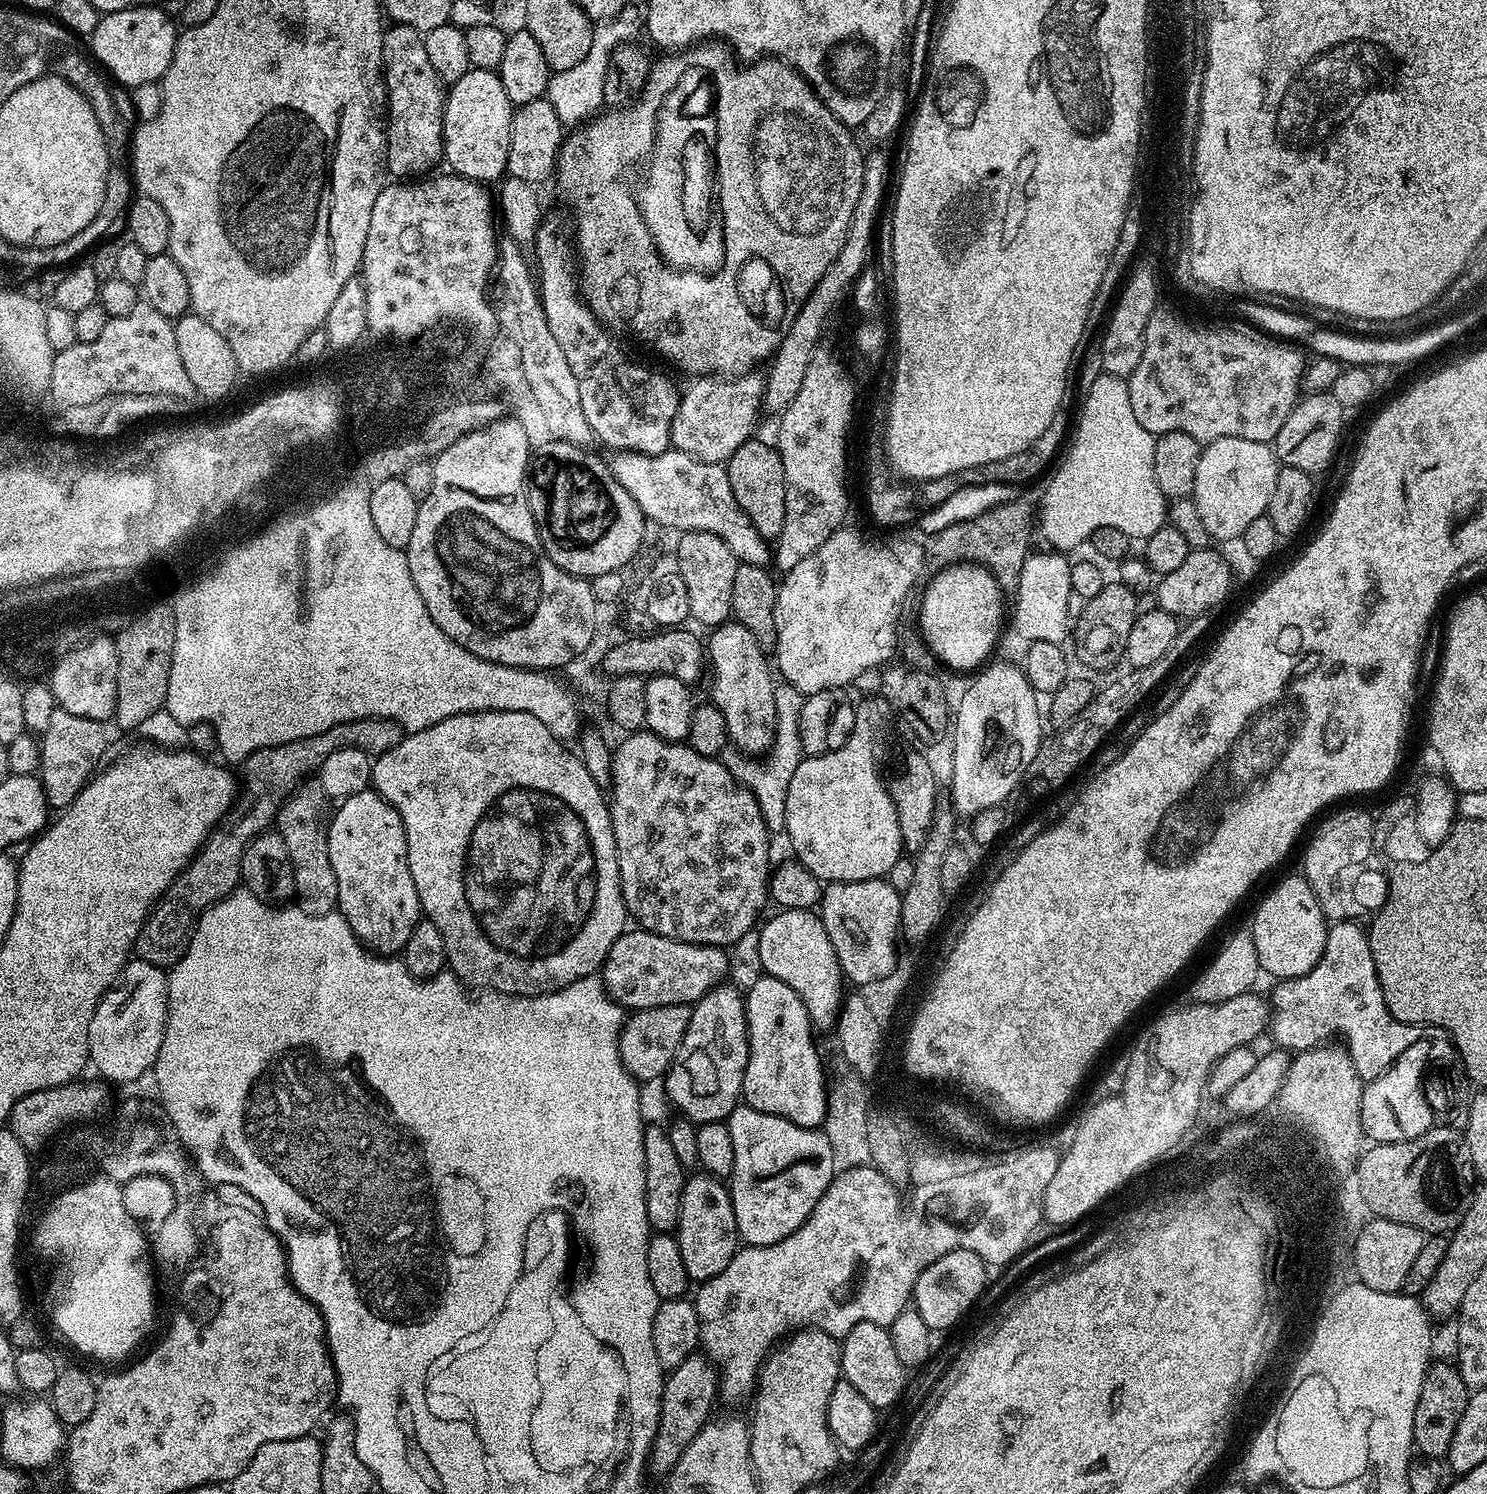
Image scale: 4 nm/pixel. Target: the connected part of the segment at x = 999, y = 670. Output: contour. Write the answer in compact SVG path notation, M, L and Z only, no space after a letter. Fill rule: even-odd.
M991 664L975 673L976 681L965 690L960 705L957 708L955 705L954 708L954 731L950 736L950 803L960 818L971 818L982 810L1003 805L1003 800L1015 788L1021 787L1024 772L1030 766L1030 762L1034 762L1034 754L1038 754L1042 743L1042 708L1041 705L1040 708L1036 705L1038 693L1024 677L1023 667Z

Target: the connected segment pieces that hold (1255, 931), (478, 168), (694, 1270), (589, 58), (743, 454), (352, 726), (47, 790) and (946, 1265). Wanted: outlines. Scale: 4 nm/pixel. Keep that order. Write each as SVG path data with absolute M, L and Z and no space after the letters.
M1296 874L1278 881L1257 906L1250 925L1261 969L1276 976L1277 981L1305 976L1318 966L1322 958L1329 927L1318 898L1303 875Z
M472 68L462 74L447 89L444 102L444 160L452 167L449 169L485 186L491 185L491 180L499 181L508 170L513 111L514 105L506 98L506 90L502 90L495 71Z
M707 1174L699 1175L689 1175L685 1179L680 1224L674 1233L682 1250L682 1262L686 1262L686 1274L692 1282L703 1282L722 1274L738 1251L731 1191L723 1179Z
M634 2L630 6L623 7L611 20L599 21L593 25L590 51L586 54L586 58L572 66L570 70L552 72L549 75L544 96L554 106L555 113L565 127L572 128L576 122L582 124L589 121L603 107L605 82L613 50L624 43L637 41L640 38L638 36L642 36L647 29L647 25L647 3Z
M749 438L725 463L732 497L751 520L761 537L774 540L785 524L785 470L779 449L757 438Z
M373 718L370 720L355 720L338 726L330 726L330 730L322 730L322 734L314 734L310 738L302 738L294 742L286 742L280 746L280 764L272 768L272 776L260 784L260 824L265 824L267 829L273 827L276 814L285 800L291 796L288 790L288 780L284 776L292 776L292 785L299 788L305 778L319 769L320 764L330 754L342 747L357 747L369 754L379 754L398 746L402 738L402 729L395 719Z
M57 707L50 717L50 726L39 737L40 770L38 779L44 788L44 796L48 799L49 809L63 810L78 798L84 785L92 779L99 766L102 752L110 743L110 736L104 733L105 725L99 720L78 718L78 714L70 714L66 709Z
M954 1250L938 1258L938 1262L926 1266L926 1270L920 1272L918 1282L912 1291L914 1306L918 1314L922 1314L926 1326L939 1330L958 1323L967 1314L968 1307L980 1296L980 1291L984 1288L984 1271L984 1260L970 1250Z

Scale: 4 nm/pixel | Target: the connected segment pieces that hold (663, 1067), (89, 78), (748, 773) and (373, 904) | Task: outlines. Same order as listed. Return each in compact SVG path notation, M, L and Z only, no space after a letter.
M686 1004L639 1009L631 1013L625 1019L619 1038L619 1052L624 1068L640 1082L661 1079L671 1067L691 1017L691 1007Z
M68 52L57 64L55 61L54 68L56 66L55 71L61 78L69 80L83 96L88 98L92 104L94 114L102 126L104 140L108 143L106 198L102 202L102 210L98 210L98 218L94 218L94 222L90 222L90 226L86 226L86 230L82 230L82 234L80 234L80 240L96 240L100 242L107 237L104 235L111 230L112 223L119 216L121 219L122 213L132 203L134 199L134 180L129 172L130 142L124 138L124 124L120 124L120 116L116 116L116 112L112 112L112 104L108 104L108 92L104 92L104 88L100 88L100 79L105 76L105 73L87 55L85 56L79 56L76 52Z
M780 682L776 684L774 698L778 715L776 740L770 749L772 764L759 764L761 762L759 759L741 752L735 746L723 748L718 759L721 764L726 766L726 770L730 770L730 774L738 783L752 791L762 810L762 818L766 822L769 833L776 834L778 832L780 834L784 832L784 823L786 822L786 790L790 790L790 778L794 778L794 770L798 770L804 756L802 742L798 738L798 718L804 705L805 695L803 692L799 692L793 684Z
M365 790L339 801L340 809L326 824L330 866L334 866L334 878L338 878L339 912L350 922L350 930L365 948L381 955L395 957L403 953L414 926L422 919L418 890L414 878L410 878L408 865L408 835L404 832L404 823L398 810L387 804L379 791Z

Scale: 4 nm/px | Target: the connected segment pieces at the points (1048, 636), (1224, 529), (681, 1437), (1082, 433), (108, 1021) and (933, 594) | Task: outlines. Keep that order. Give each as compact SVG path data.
M1030 554L1022 566L1022 579L1014 597L1016 609L1011 609L1010 620L1016 623L1016 632L1024 642L1054 642L1064 644L1070 636L1070 616L1068 607L1074 603L1070 586L1072 564L1067 555L1036 556Z
M1223 436L1203 445L1194 470L1191 499L1213 541L1239 541L1246 526L1250 526L1254 518L1267 513L1277 471L1278 461L1271 443Z
M695 1350L676 1368L667 1373L660 1403L660 1421L652 1450L648 1453L647 1467L661 1478L667 1477L672 1467L682 1457L688 1443L699 1434L710 1420L708 1411L718 1400L718 1369L703 1351Z
M1099 374L1092 380L1084 405L1080 408L1080 421L1076 424L1076 437L1072 449L1063 453L1059 461L1060 469L1053 474L1047 488L1041 495L1038 526L1042 528L1043 538L1060 552L1071 552L1082 542L1087 543L1094 530L1112 528L1121 530L1130 540L1144 542L1167 523L1168 500L1157 488L1154 474L1154 450L1156 437L1142 430L1134 409L1130 406L1128 382L1122 376Z
M139 958L131 959L121 972L121 976L99 1000L98 1008L90 1022L88 1039L89 1063L104 1077L105 1081L126 1084L136 1081L153 1069L161 1052L165 1032L165 1018L168 1016L168 980L165 969L154 966Z
M955 564L948 568L944 568L943 571L935 573L929 580L931 580L930 584L927 586L924 596L922 598L922 602L920 604L920 632L919 635L927 647L931 650L932 655L937 659L937 661L944 665L946 664L948 667L954 670L970 670L970 672L979 669L990 657L988 657L999 636L1000 630L1002 628L1002 620L1006 618L1006 608L1004 612L1004 595L1001 591L1000 587L997 584L997 580L992 576L991 572L988 571L987 568L984 568L978 564Z

